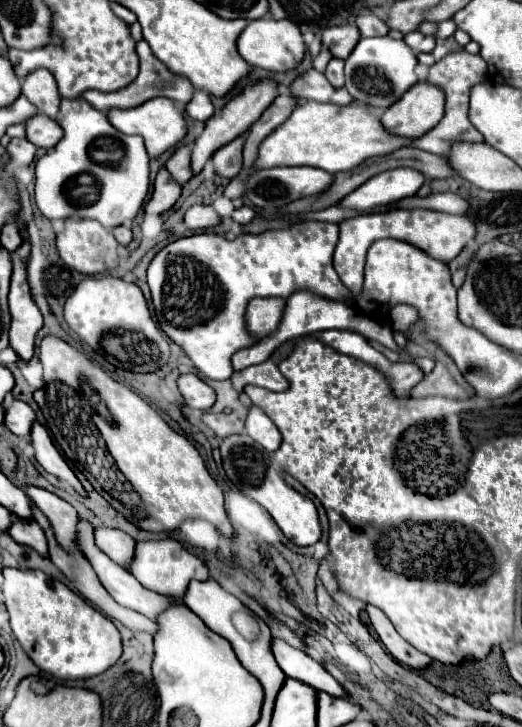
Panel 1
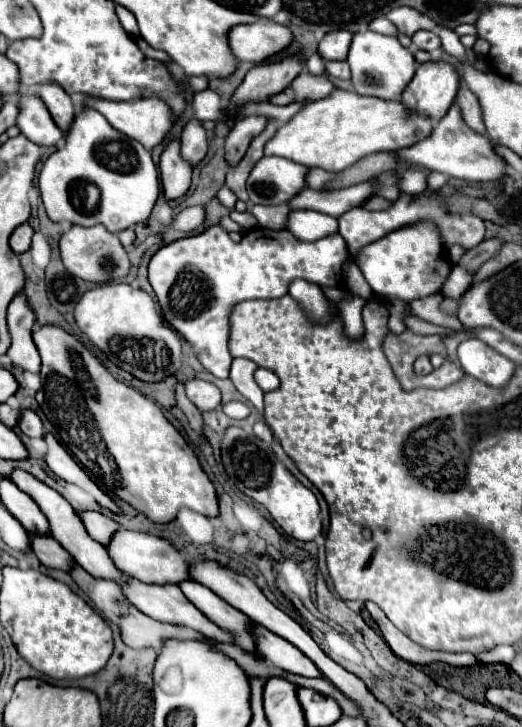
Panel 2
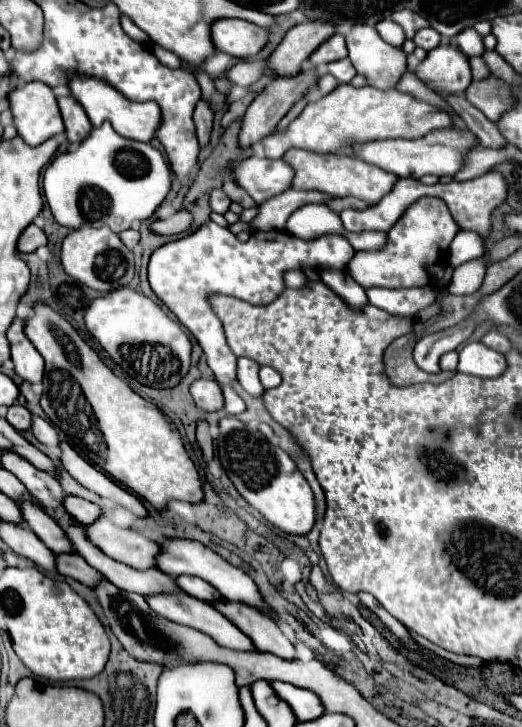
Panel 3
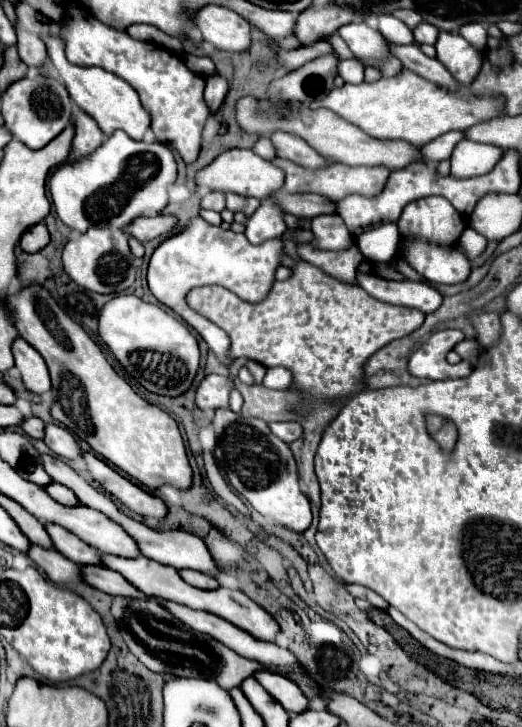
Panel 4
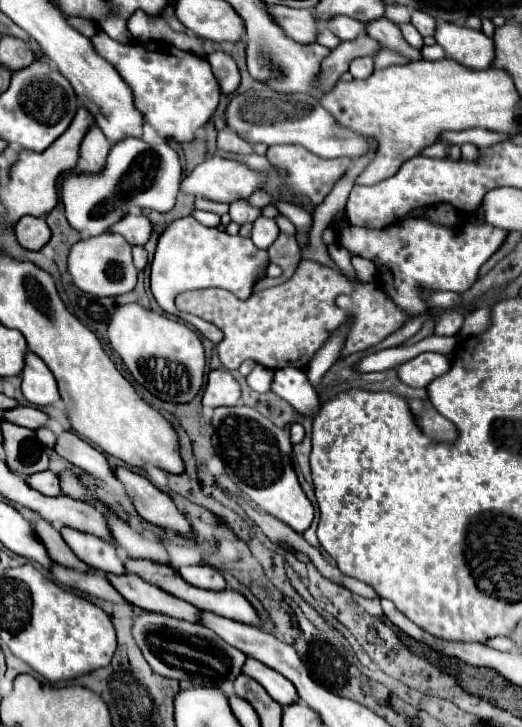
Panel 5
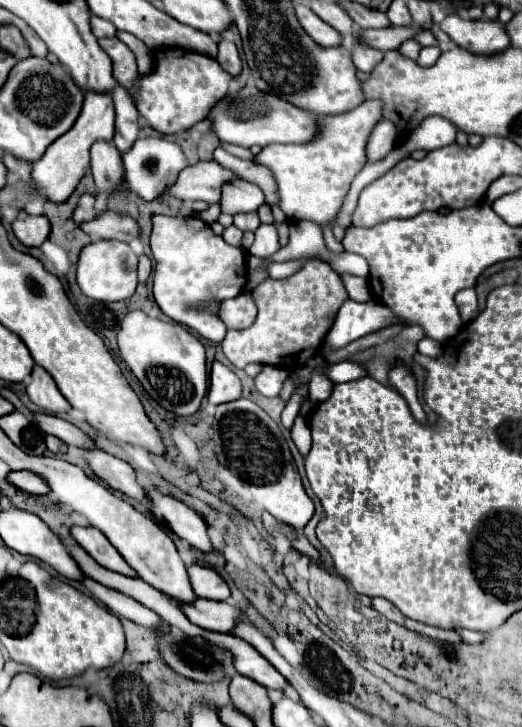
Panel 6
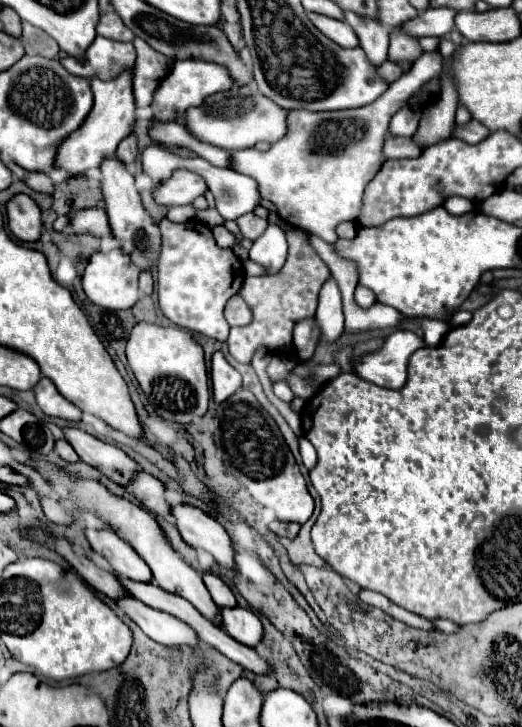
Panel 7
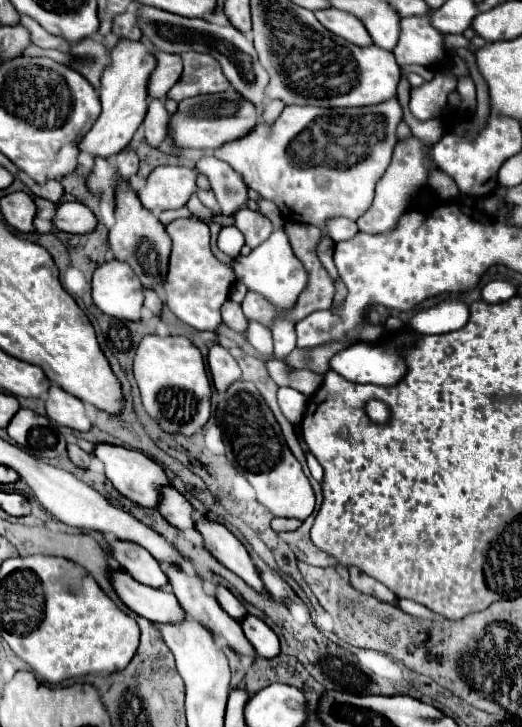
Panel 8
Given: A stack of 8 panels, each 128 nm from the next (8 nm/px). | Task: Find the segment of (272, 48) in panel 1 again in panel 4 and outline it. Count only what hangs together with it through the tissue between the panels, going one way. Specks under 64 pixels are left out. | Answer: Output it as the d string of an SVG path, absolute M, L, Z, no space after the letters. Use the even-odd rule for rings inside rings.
M208 4L192 12L192 24L200 30L206 42L212 42L218 50L242 52L252 42L250 24L230 8Z

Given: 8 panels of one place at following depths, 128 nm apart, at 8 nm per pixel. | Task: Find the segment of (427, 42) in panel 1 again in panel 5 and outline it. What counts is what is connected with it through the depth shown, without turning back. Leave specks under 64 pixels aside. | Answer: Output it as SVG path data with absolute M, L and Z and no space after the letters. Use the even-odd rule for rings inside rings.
M412 10L412 24L416 26L416 30L422 34L422 36L434 36L434 30L436 30L436 20L426 14L426 12L418 12L418 10Z

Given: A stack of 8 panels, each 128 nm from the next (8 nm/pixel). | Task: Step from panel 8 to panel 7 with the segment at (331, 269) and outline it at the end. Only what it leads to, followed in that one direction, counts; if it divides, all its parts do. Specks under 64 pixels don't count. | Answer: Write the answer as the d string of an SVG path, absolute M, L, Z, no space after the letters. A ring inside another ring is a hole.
M330 276L328 282L320 290L320 304L316 310L318 324L322 328L322 336L334 342L344 330L344 314L342 314L342 296L338 282Z

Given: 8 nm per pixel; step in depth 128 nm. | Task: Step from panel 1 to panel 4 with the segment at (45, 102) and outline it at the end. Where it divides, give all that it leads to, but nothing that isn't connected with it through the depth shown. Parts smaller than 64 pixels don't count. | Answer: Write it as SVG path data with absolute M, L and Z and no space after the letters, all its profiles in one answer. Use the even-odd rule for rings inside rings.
M76 112L72 122L76 126L76 136L74 136L72 148L80 156L88 156L90 152L94 152L94 148L98 148L98 144L102 144L104 134L98 128L98 124L94 120L90 120L90 116L86 112Z

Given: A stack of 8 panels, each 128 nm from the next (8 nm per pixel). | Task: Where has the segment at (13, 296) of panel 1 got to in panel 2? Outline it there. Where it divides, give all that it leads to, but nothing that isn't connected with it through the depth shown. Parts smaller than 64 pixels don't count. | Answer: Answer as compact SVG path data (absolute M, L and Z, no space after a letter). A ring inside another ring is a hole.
M16 296L8 308L8 330L12 336L12 346L8 356L14 366L26 372L40 372L40 354L32 342L34 312L22 296Z

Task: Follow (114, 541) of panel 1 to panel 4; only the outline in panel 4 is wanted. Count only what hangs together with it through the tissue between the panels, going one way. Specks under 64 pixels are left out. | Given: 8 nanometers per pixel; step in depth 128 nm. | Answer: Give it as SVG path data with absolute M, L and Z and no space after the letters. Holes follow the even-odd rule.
M50 482L44 490L46 490L56 502L60 502L60 504L66 504L66 506L70 506L70 504L80 504L78 498L74 496L74 492L70 492L66 486L62 486L62 484L58 484L58 482Z

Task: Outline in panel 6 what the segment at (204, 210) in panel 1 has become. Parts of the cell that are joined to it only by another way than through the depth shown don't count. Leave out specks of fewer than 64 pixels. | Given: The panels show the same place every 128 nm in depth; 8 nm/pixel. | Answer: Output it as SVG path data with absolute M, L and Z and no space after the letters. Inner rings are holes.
M106 210L102 216L98 216L98 220L90 220L90 224L80 224L80 228L94 240L130 242L140 234L140 228L134 218L118 216L112 210Z

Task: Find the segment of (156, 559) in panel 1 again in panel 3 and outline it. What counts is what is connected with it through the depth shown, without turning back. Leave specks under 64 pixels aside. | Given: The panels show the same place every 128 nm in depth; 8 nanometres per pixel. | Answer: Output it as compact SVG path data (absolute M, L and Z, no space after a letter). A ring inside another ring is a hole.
M100 516L94 524L78 526L86 532L86 538L106 556L138 570L156 566L156 554L160 552L160 546L140 532L114 526L106 516Z

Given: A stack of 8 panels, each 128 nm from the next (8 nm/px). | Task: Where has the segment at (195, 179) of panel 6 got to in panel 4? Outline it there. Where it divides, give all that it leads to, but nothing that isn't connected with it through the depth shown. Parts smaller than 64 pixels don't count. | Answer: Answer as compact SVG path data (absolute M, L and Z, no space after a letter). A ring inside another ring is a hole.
M226 150L222 152L218 158L214 158L206 168L202 168L196 174L196 186L202 188L210 188L214 192L232 192L232 194L240 194L240 196L254 196L258 200L268 198L272 192L276 192L278 188L282 188L282 170L276 168L272 162L256 156L252 150Z

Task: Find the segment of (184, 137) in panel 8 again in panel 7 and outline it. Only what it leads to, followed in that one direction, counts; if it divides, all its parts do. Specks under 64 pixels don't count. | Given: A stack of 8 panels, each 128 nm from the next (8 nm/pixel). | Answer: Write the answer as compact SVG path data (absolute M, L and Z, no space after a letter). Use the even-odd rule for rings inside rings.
M248 86L212 94L200 106L188 108L184 118L186 118L186 128L194 138L232 152L242 148L252 148L256 142L262 140L274 144L286 134L286 110L278 108L256 88Z

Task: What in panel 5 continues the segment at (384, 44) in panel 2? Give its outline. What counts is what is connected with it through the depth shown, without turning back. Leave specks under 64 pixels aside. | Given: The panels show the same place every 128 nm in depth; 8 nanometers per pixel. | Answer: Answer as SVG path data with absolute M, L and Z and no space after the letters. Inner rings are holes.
M332 16L324 22L324 26L340 40L354 40L364 32L364 24L358 20L350 20L350 16Z

